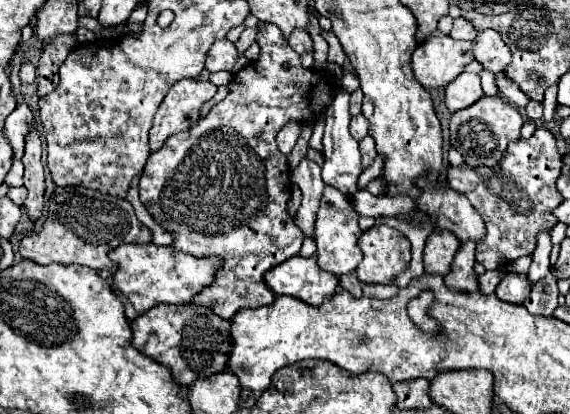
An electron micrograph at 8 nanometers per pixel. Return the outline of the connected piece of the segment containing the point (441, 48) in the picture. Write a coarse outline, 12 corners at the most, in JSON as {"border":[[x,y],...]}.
{"border":[[430,36],[412,70],[426,90],[444,88],[472,60],[470,42]]}

